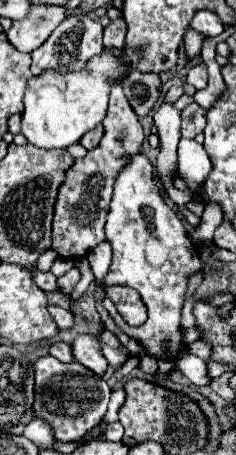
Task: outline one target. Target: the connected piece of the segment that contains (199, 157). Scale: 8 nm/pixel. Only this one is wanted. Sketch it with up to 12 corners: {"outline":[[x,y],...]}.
{"outline":[[181,138],[177,174],[195,192],[211,172],[205,148]]}

